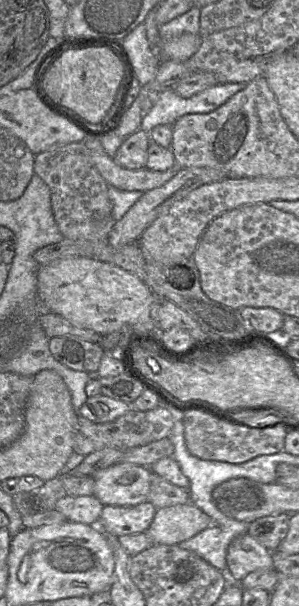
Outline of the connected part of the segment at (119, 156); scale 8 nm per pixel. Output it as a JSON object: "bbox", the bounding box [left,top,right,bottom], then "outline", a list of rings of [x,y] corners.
{"bbox":[113,129,150,169],"outline":[[[138,129],[124,139],[113,158],[118,165],[126,169],[144,168],[150,142],[149,133]]]}

